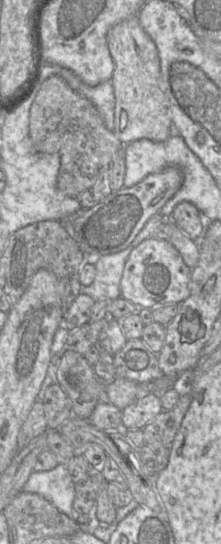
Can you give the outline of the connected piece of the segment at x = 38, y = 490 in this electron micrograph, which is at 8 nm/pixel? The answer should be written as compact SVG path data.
M64 464L50 471L33 471L22 491L41 495L73 520L79 516L73 509L75 482Z

